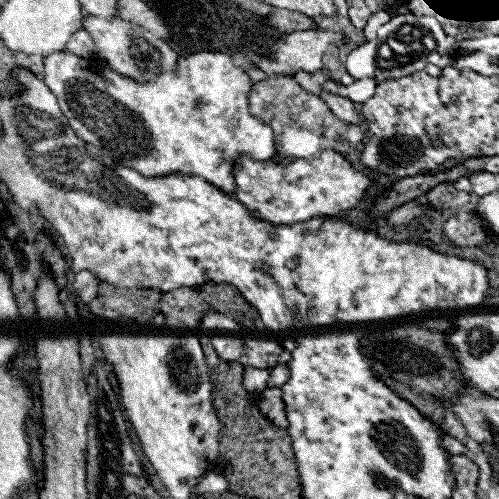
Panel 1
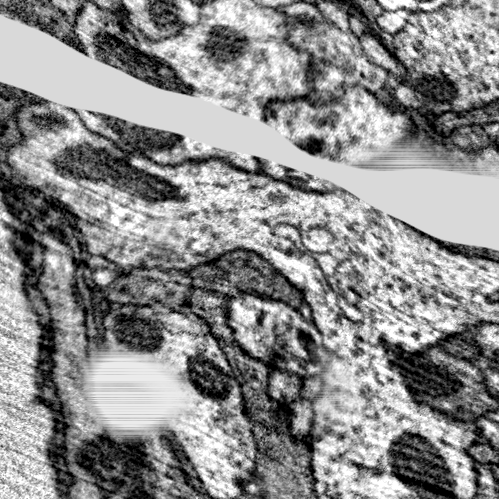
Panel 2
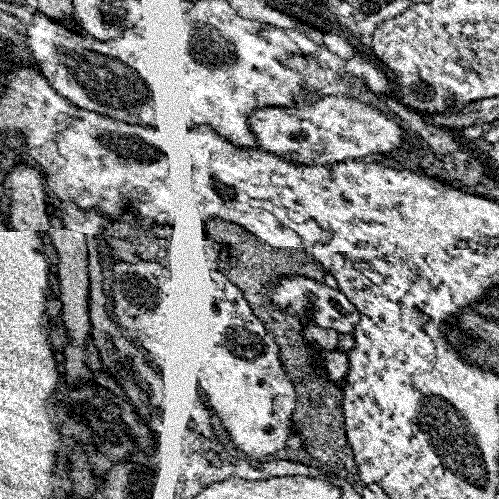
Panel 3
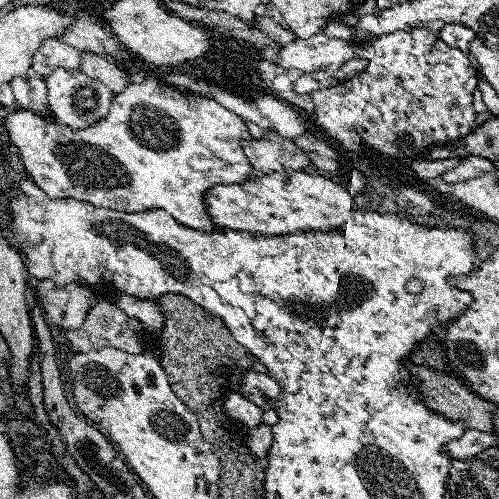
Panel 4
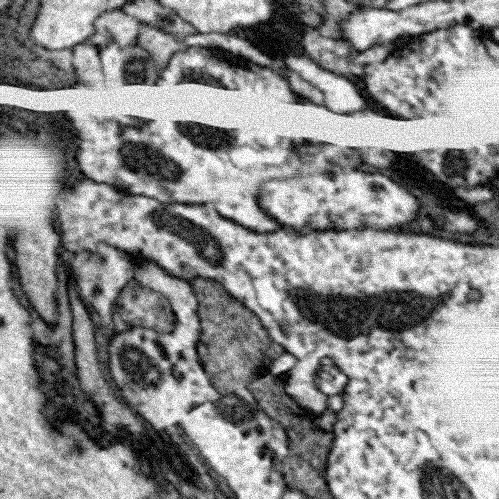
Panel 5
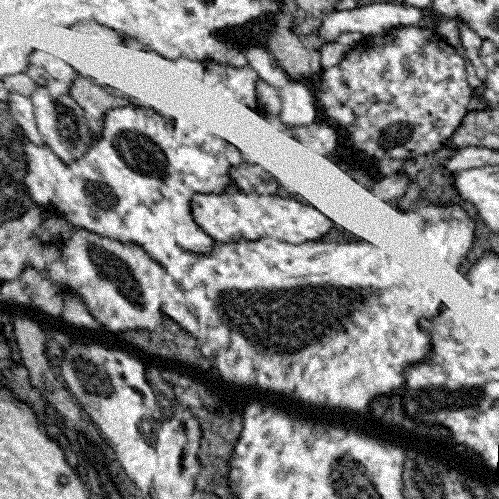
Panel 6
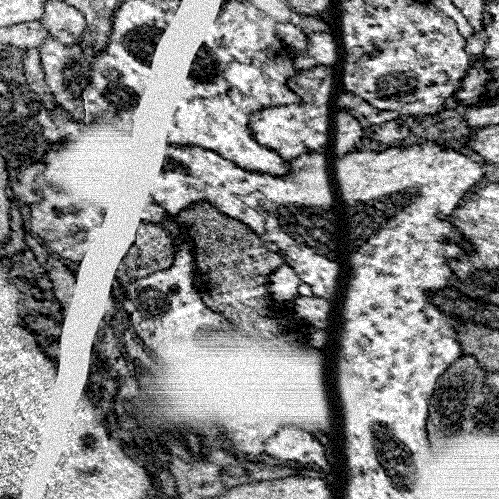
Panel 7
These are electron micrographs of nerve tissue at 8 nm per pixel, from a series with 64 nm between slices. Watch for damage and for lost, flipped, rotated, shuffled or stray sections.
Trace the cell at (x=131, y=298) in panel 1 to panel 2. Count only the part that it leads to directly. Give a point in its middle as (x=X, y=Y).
(x=146, y=287)

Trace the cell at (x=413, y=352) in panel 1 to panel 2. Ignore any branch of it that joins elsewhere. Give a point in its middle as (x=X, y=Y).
(x=439, y=378)

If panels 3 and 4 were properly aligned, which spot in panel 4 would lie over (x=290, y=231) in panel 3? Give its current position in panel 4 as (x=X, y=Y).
(x=241, y=304)

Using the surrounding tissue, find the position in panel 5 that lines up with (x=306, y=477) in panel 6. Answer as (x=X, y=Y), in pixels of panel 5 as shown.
(x=404, y=496)

